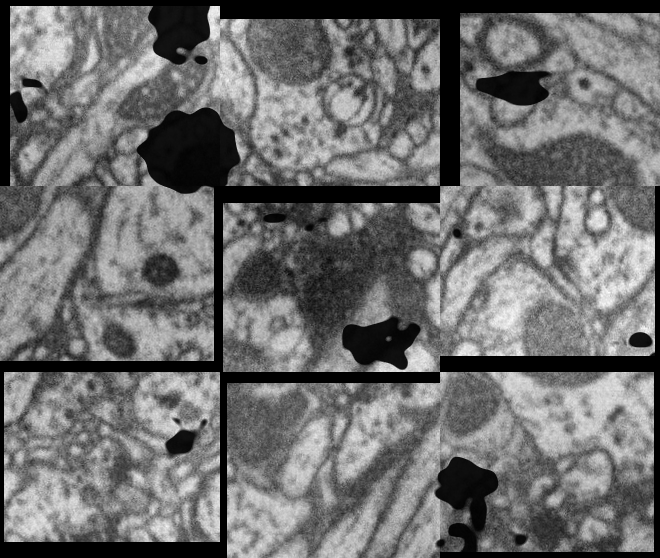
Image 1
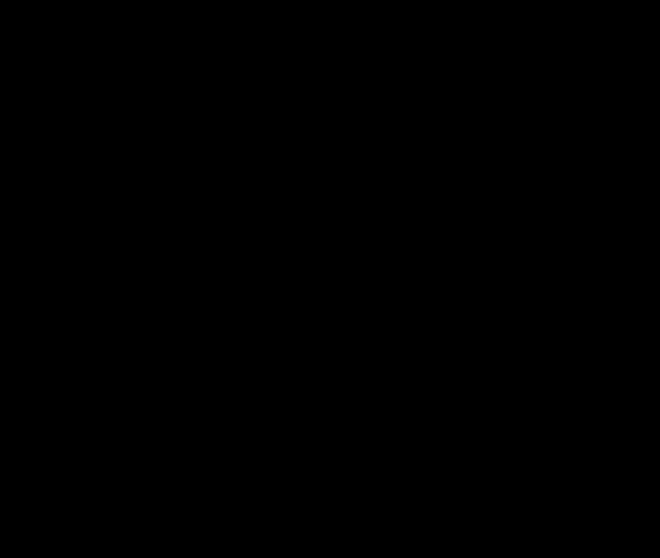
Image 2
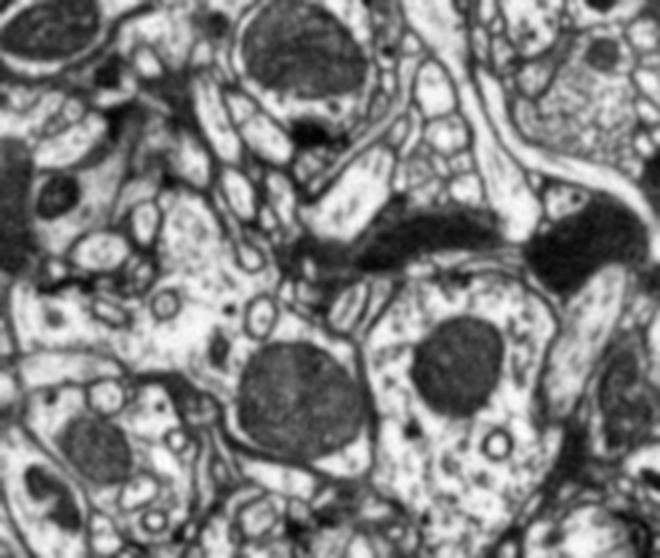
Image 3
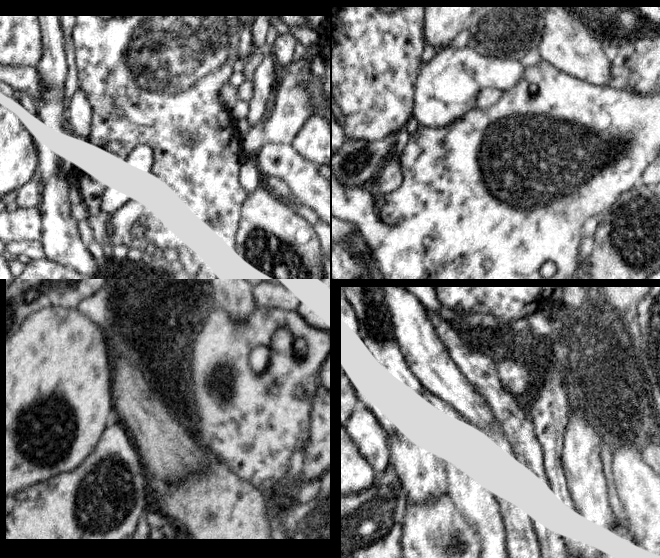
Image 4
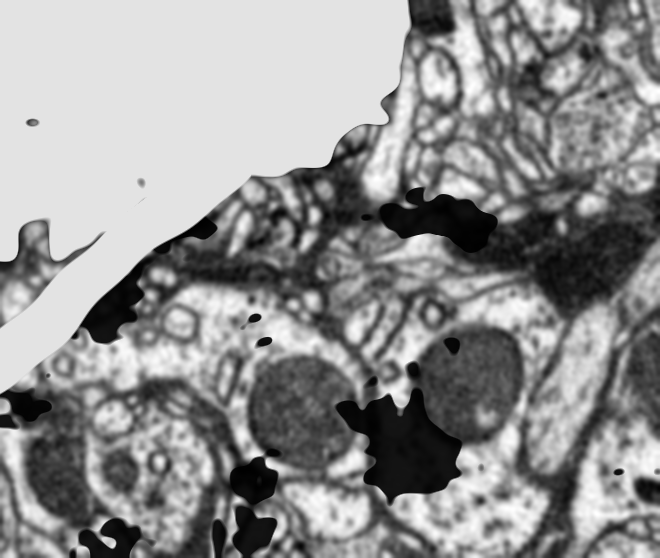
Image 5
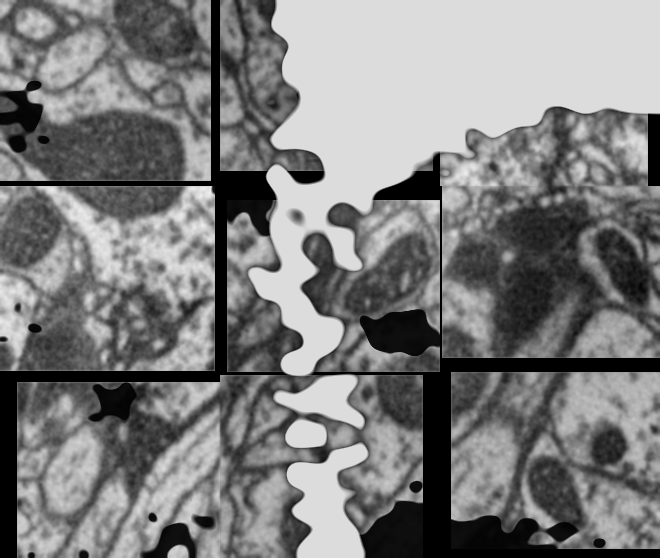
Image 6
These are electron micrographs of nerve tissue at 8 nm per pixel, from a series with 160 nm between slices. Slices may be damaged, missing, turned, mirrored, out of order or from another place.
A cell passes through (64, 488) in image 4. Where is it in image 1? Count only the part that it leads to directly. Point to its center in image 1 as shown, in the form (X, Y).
(132, 349)

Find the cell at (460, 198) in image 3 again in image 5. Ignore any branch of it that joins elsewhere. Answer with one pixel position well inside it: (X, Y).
(451, 186)

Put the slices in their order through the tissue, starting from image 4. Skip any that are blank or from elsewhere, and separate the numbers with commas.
4, 6, 1, 5, 3

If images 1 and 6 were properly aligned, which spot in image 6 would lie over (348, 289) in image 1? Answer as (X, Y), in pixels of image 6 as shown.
(567, 257)

